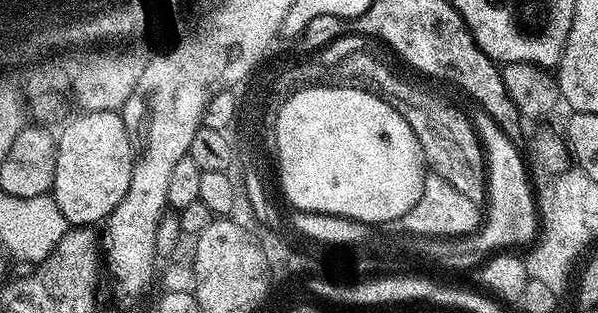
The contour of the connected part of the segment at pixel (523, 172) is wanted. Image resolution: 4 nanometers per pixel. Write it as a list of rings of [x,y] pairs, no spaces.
[[[483,121],[483,130],[479,132],[481,144],[485,150],[485,168],[487,171],[487,191],[485,194],[485,220],[479,229],[479,245],[496,245],[499,251],[507,251],[511,245],[523,245],[534,242],[537,237],[536,196],[525,157],[519,154],[520,146],[510,141],[499,129],[497,122]]]

